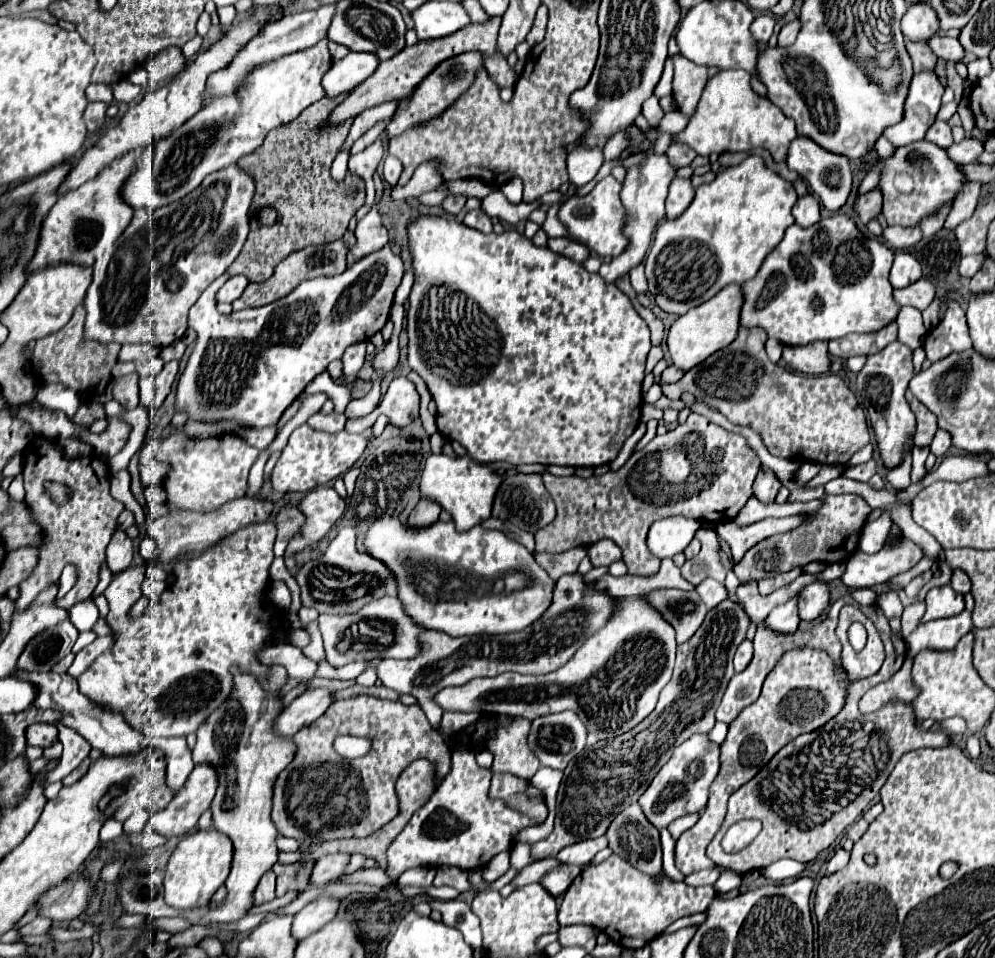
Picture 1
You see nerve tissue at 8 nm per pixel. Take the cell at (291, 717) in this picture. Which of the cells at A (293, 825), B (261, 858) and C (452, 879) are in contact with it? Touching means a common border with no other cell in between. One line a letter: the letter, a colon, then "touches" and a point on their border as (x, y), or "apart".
A: touches (314, 720)
B: touches (275, 730)
C: apart

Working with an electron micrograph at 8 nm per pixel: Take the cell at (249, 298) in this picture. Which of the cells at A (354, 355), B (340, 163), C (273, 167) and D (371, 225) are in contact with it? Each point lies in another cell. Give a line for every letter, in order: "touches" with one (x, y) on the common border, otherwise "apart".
A: apart
B: apart
C: touches (297, 251)
D: touches (349, 249)

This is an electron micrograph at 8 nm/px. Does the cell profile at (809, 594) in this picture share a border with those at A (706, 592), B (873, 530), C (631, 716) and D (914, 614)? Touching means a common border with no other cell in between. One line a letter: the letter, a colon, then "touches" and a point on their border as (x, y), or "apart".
A: apart
B: apart
C: apart
D: apart

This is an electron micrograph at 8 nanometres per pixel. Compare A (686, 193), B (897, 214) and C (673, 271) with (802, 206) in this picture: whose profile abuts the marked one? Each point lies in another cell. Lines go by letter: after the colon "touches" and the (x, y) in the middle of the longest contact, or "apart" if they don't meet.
A: apart
B: apart
C: touches (791, 211)

